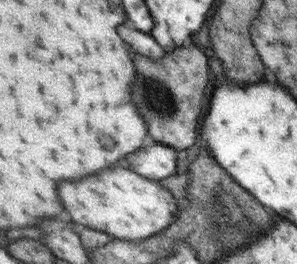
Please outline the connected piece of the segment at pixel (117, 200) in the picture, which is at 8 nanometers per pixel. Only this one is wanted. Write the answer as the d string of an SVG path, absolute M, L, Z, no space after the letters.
M111 167L59 187L61 199L75 222L112 235L115 240L145 242L167 230L177 219L178 199L155 180L146 179L130 168Z

